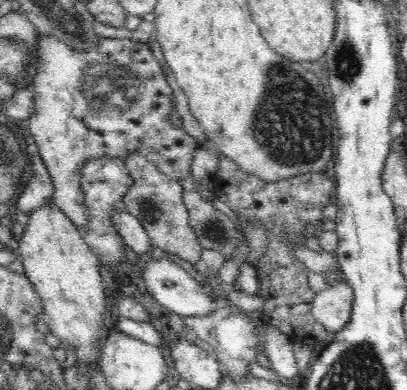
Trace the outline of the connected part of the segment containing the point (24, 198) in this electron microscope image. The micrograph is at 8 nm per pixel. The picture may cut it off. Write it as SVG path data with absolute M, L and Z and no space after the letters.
M28 134L26 138L26 152L30 156L30 164L34 164L34 182L28 184L26 192L18 198L18 212L32 216L36 210L40 210L42 206L54 206L54 182L52 176L40 156L40 150L34 142L34 138Z

